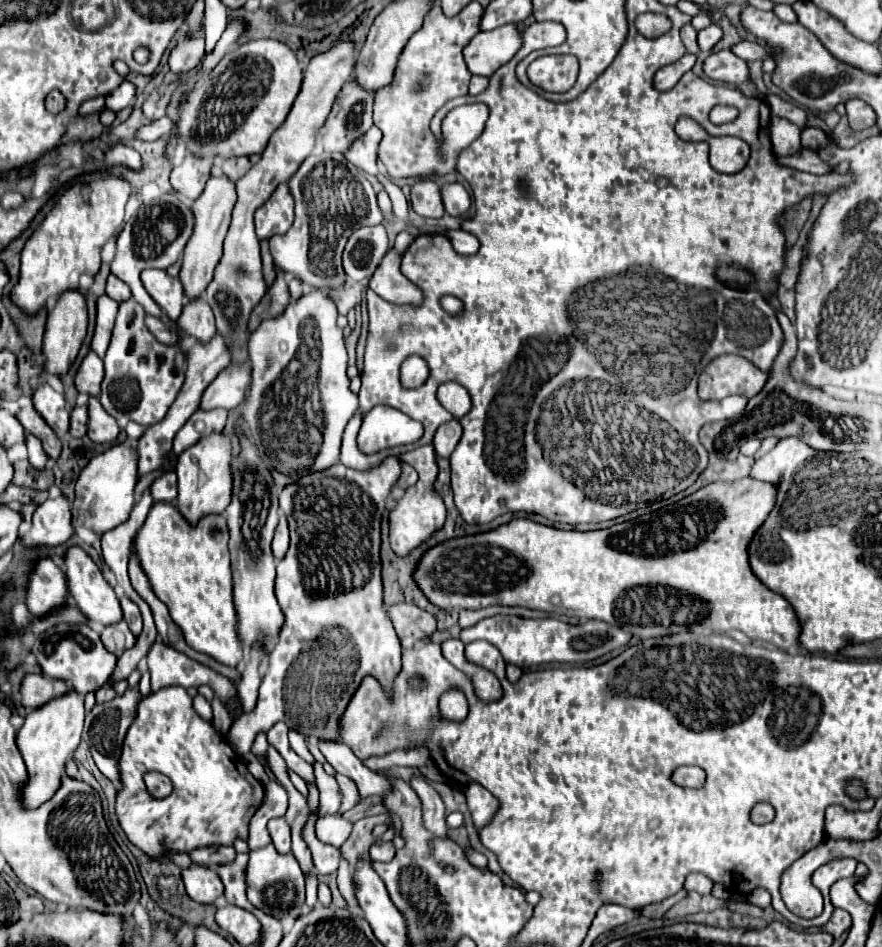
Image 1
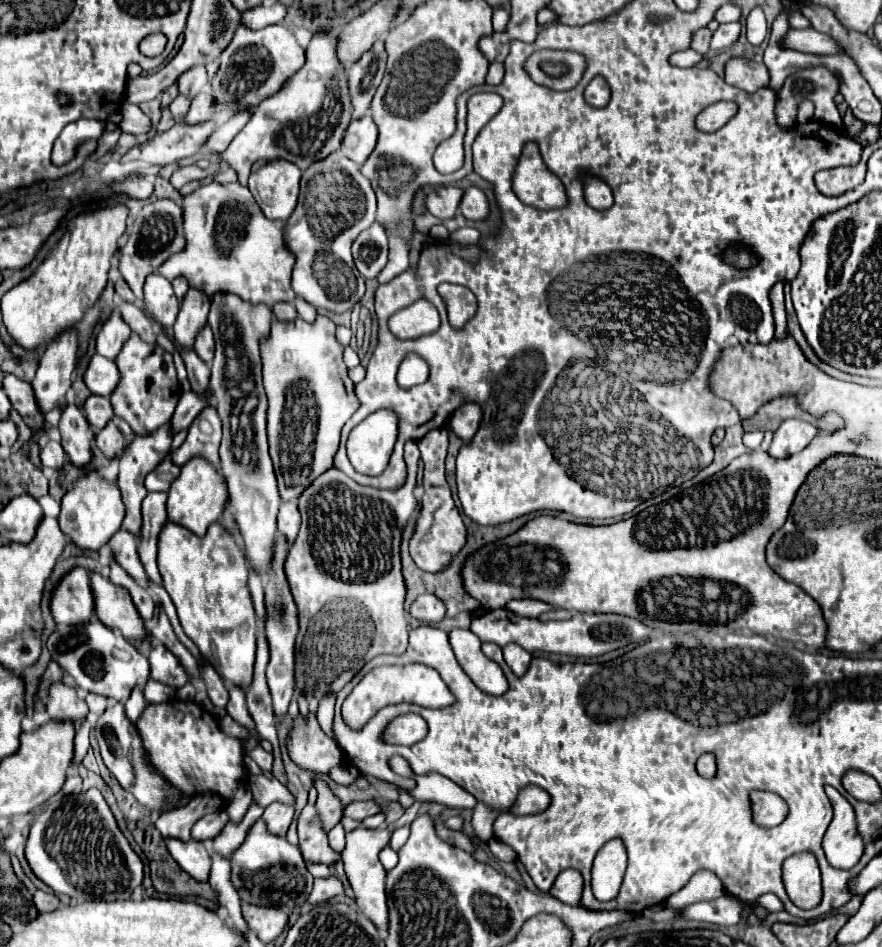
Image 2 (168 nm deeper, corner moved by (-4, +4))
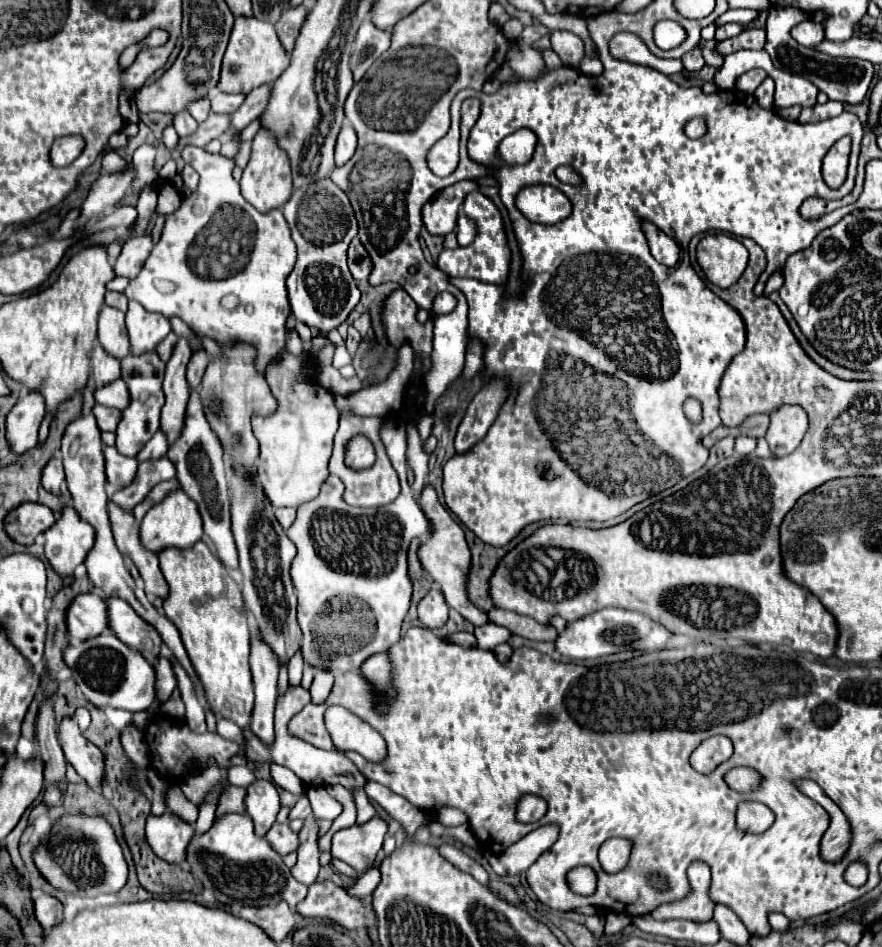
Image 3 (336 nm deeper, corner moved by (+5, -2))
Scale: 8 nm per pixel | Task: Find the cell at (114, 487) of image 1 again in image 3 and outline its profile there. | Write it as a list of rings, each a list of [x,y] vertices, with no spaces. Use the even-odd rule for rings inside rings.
[[[65,506],[55,524],[45,530],[45,556],[57,574],[69,576],[95,544],[95,528],[73,506]]]

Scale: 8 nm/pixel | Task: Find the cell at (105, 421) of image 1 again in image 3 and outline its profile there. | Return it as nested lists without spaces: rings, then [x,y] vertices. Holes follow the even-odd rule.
[[[105,446],[103,456],[105,456],[107,482],[111,486],[127,486],[129,482],[133,482],[135,470],[137,470],[135,458],[119,454],[119,450],[115,446]]]

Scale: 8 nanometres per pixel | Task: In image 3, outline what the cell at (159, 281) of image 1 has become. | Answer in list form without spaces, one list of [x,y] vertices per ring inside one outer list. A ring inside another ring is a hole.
[[[129,302],[127,310],[127,330],[131,338],[131,352],[143,354],[153,350],[169,332],[169,320],[161,314],[147,312],[139,302]]]

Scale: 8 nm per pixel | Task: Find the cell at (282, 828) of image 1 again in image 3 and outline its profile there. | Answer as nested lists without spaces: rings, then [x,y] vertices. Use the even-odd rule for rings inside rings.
[[[255,780],[247,788],[245,808],[255,824],[255,834],[265,836],[271,830],[271,826],[275,824],[277,812],[281,808],[279,794],[277,794],[275,786],[267,780]]]

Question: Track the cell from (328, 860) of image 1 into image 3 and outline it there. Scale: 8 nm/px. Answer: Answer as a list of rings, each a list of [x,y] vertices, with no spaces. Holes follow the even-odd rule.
[[[275,824],[265,838],[273,846],[273,850],[277,850],[281,856],[299,850],[299,836],[287,824]]]

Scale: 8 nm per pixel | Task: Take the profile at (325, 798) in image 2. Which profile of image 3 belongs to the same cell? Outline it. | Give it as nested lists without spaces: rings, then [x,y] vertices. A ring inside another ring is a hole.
[[[307,818],[299,832],[301,850],[297,850],[297,864],[291,868],[293,876],[303,884],[313,884],[319,874],[319,822],[315,818]]]

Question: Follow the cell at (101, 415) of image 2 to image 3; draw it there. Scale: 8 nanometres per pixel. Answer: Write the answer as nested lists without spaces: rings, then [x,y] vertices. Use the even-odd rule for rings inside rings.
[[[95,404],[93,406],[93,416],[95,416],[97,426],[99,426],[101,432],[105,432],[105,430],[115,432],[117,422],[121,418],[121,412],[119,410],[113,410],[113,408],[107,408],[107,406],[101,406],[101,404]]]

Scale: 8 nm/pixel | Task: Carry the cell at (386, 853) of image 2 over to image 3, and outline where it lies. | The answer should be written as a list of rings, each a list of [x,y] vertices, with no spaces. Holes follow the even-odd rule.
[[[373,866],[373,868],[369,868],[367,872],[363,872],[363,874],[359,876],[359,880],[357,880],[353,886],[349,886],[347,892],[353,897],[367,898],[367,896],[372,895],[380,880],[381,874],[379,868]]]

